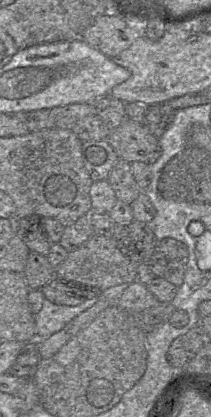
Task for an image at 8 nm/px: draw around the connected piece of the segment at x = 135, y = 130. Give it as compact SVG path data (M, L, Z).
M126 119L109 131L107 141L118 157L128 163L153 164L161 155L159 138L150 132L144 122Z

